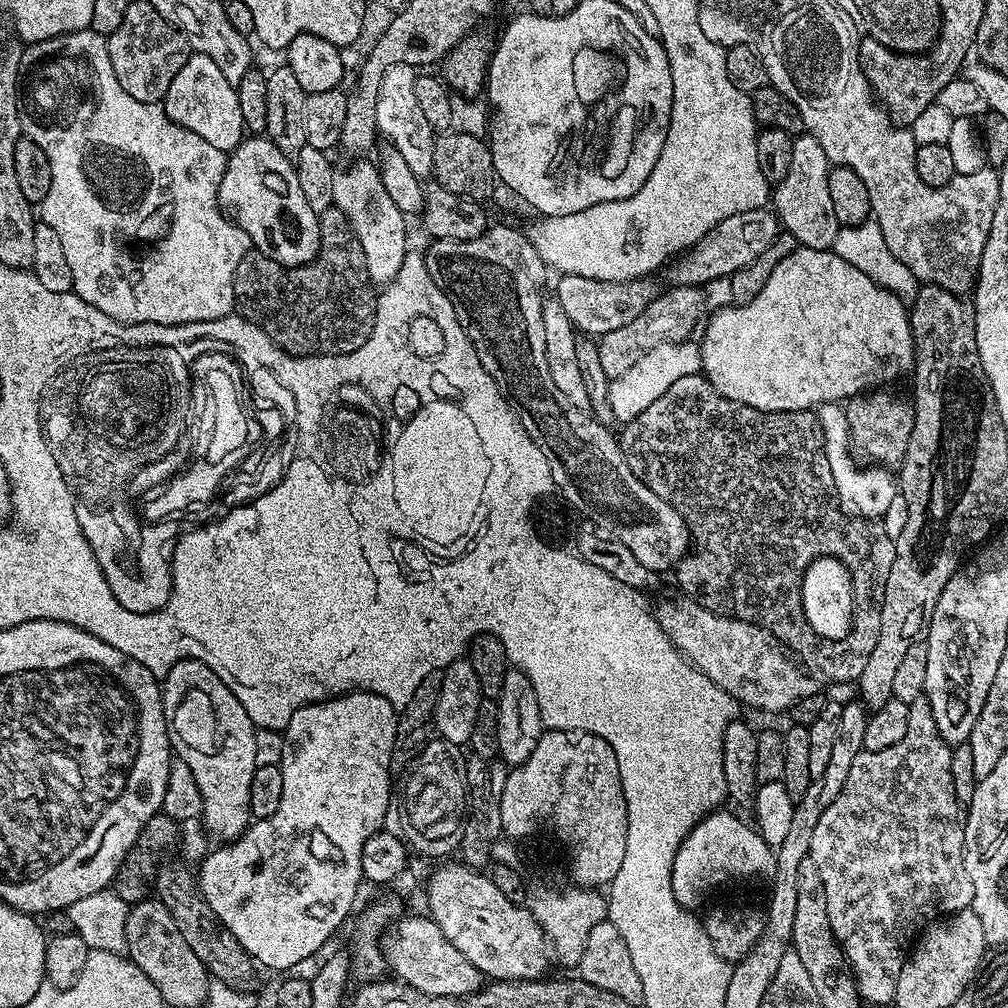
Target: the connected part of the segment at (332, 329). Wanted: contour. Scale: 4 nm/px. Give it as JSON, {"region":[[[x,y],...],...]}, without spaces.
{"region":[[[335,206],[326,209],[325,212],[319,213],[320,217],[320,249],[318,254],[309,264],[303,264],[297,268],[287,268],[278,262],[274,262],[270,258],[266,258],[261,252],[249,250],[242,258],[242,262],[238,262],[238,270],[234,274],[234,298],[236,299],[234,308],[239,315],[245,320],[249,320],[254,326],[258,326],[268,335],[268,339],[272,341],[276,347],[287,352],[290,356],[345,356],[354,350],[358,350],[358,346],[362,346],[366,342],[366,338],[370,338],[372,327],[376,321],[376,301],[377,293],[374,291],[374,285],[366,270],[366,262],[364,256],[360,252],[359,247],[353,246],[350,241],[353,239],[352,230],[348,226],[346,214],[342,214],[342,210]]]}

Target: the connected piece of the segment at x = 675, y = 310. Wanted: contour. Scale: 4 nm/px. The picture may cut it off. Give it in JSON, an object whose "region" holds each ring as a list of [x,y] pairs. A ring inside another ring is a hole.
{"region":[[[668,286],[665,292],[663,289],[652,299],[650,306],[646,306],[642,314],[634,318],[634,322],[626,322],[626,326],[618,326],[618,330],[610,330],[610,334],[599,337],[598,355],[609,381],[626,374],[626,370],[648,350],[653,350],[656,344],[687,341],[693,335],[691,332],[695,330],[696,323],[698,328],[705,312],[704,293],[699,287]]]}

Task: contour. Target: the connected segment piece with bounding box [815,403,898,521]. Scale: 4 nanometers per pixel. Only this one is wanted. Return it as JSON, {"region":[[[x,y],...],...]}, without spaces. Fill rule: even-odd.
{"region":[[[839,403],[822,404],[815,409],[816,426],[820,434],[820,442],[830,462],[830,474],[835,495],[841,496],[847,507],[853,513],[867,518],[869,521],[879,521],[890,507],[890,501],[898,495],[898,484],[887,467],[872,466],[867,472],[864,468],[856,468],[857,457],[850,443],[852,435],[848,429],[848,413]]]}

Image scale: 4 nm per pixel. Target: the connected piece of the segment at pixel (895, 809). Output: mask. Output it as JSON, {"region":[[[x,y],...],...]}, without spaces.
{"region":[[[922,695],[915,702],[908,705],[910,710],[910,723],[906,726],[906,735],[899,742],[894,742],[886,750],[874,750],[873,752],[860,752],[858,758],[850,766],[850,775],[842,786],[842,794],[826,806],[826,814],[818,818],[818,826],[814,830],[814,839],[810,841],[808,855],[818,866],[818,874],[822,878],[822,886],[826,890],[826,914],[828,925],[840,945],[844,959],[856,977],[861,997],[872,1004],[891,1005],[896,998],[898,986],[898,974],[902,974],[902,966],[908,959],[910,945],[914,937],[921,930],[928,927],[934,920],[939,920],[951,913],[961,912],[963,908],[972,907],[974,898],[974,882],[970,882],[970,874],[966,874],[966,862],[964,861],[964,822],[965,809],[955,797],[954,783],[951,782],[951,754],[952,748],[945,744],[938,734],[934,714],[928,705],[928,698]]]}

